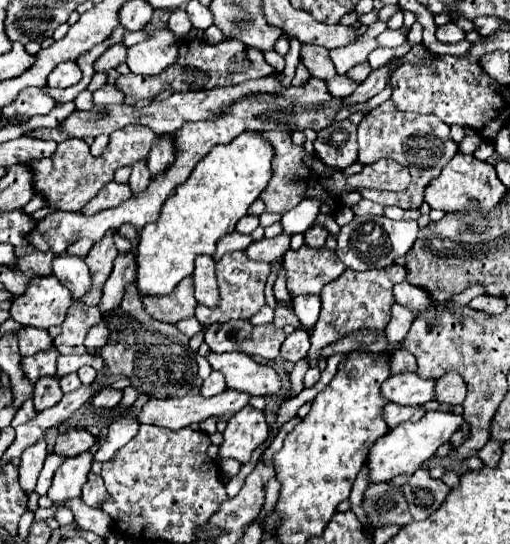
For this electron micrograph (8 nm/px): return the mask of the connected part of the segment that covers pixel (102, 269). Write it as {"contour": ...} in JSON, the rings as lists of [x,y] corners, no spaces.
{"contour":[[[109,229],[105,233],[105,237],[101,241],[97,241],[89,255],[85,257],[85,263],[89,265],[91,269],[91,277],[93,277],[93,289],[81,299],[83,303],[87,305],[97,305],[99,299],[101,299],[101,289],[103,289],[103,283],[107,281],[107,277],[111,275],[111,269],[113,269],[113,261],[117,257],[117,247],[113,243],[113,235],[115,231]]]}

